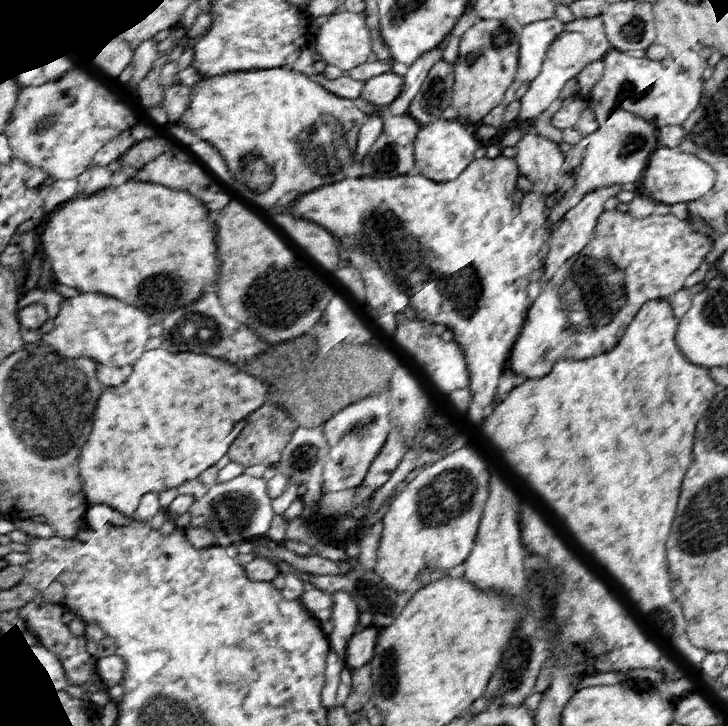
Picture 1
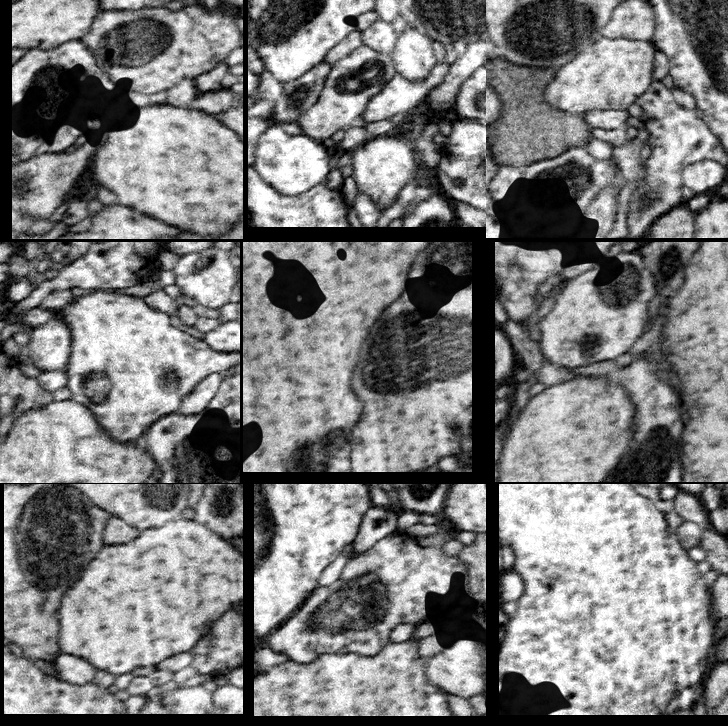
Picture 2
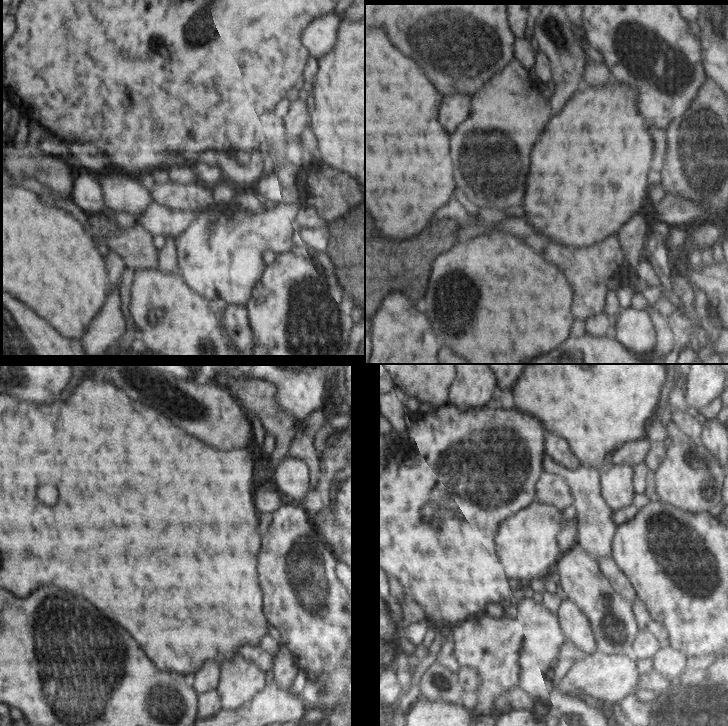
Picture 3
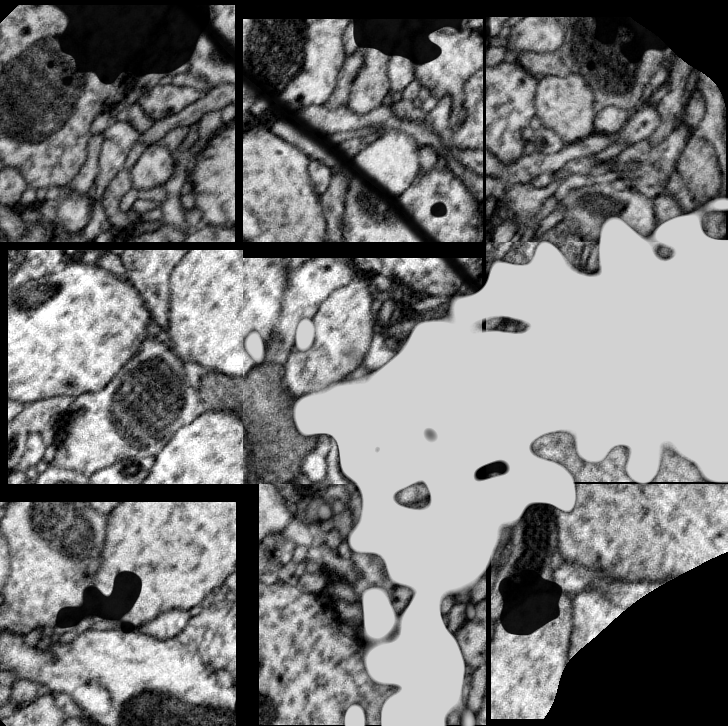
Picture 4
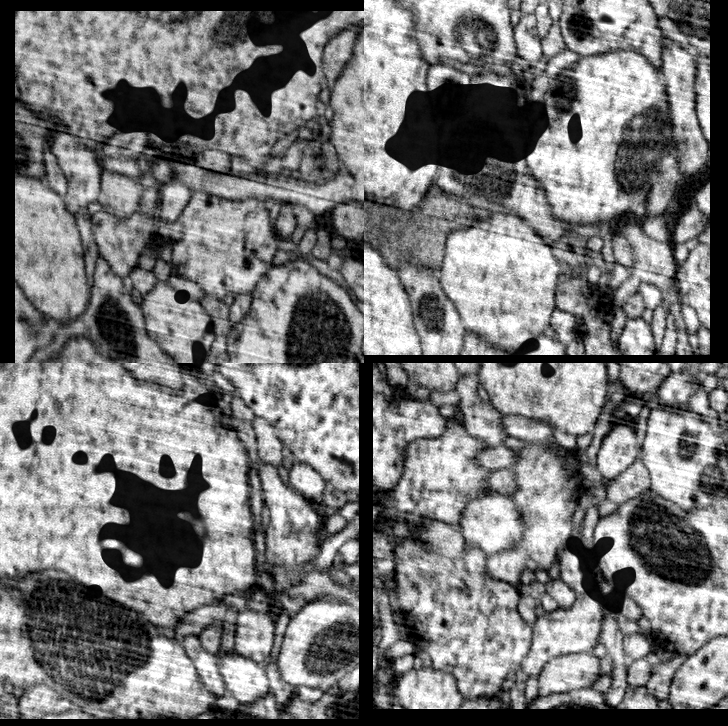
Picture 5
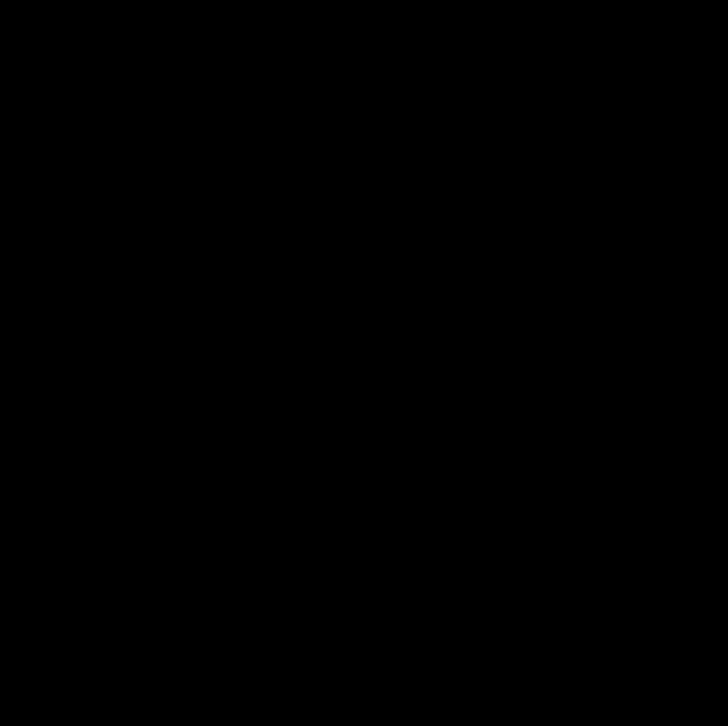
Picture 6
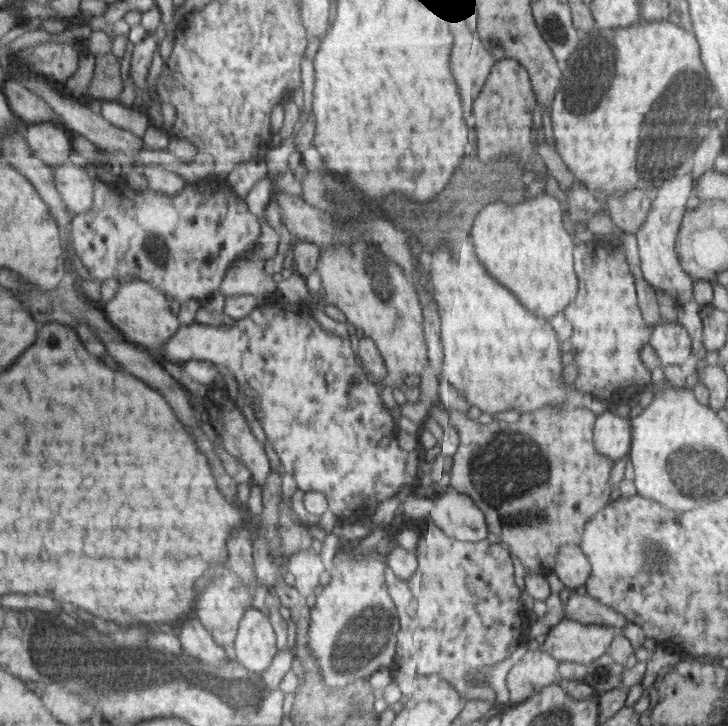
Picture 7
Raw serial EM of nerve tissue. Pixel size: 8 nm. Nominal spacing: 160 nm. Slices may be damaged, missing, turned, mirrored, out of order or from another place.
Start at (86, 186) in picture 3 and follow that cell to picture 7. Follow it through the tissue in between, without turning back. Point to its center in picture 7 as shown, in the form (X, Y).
(48, 142)

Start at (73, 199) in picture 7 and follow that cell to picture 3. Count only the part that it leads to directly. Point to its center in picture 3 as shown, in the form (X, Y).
(122, 194)

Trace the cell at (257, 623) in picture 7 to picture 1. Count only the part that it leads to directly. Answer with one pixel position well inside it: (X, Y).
(717, 329)

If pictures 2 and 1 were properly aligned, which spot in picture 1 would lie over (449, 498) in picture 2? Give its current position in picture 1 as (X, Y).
(645, 177)

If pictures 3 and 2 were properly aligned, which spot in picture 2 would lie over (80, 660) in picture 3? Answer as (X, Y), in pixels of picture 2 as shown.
(422, 347)

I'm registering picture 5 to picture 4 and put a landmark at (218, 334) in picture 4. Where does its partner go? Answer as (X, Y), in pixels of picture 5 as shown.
(478, 260)

